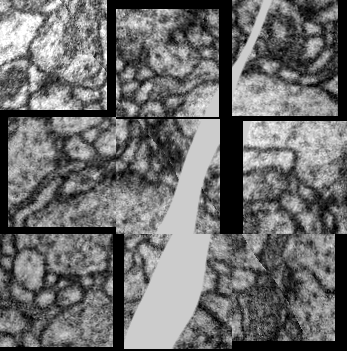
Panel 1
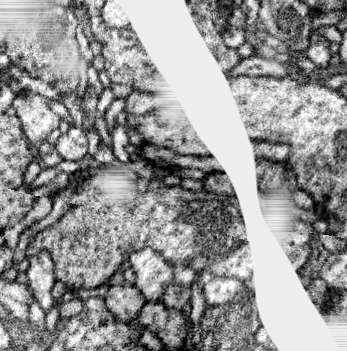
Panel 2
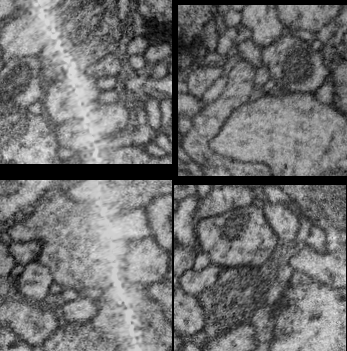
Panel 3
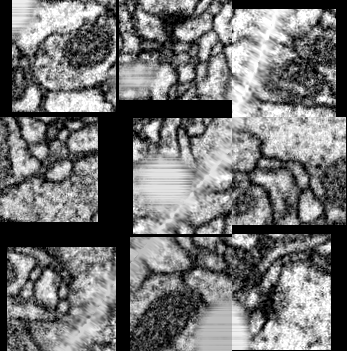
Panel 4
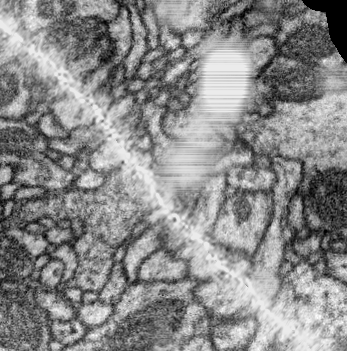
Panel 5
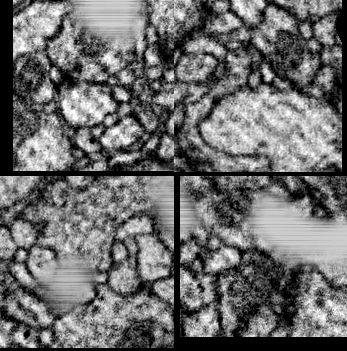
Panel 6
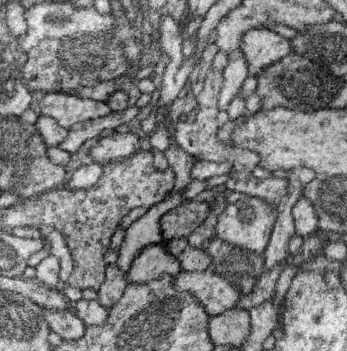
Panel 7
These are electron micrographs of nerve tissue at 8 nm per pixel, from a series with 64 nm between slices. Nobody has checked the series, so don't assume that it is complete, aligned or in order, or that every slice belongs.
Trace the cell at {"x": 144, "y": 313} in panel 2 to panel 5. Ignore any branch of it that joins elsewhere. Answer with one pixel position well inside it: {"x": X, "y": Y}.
{"x": 224, "y": 298}

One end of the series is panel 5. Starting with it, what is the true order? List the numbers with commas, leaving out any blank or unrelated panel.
5, 7, 4, 3, 6, 1, 2

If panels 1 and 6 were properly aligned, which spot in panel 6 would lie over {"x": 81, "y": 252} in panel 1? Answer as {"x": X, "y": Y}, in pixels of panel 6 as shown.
{"x": 92, "y": 247}

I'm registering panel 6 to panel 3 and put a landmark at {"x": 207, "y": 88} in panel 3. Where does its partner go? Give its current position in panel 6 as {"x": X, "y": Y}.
{"x": 198, "y": 77}

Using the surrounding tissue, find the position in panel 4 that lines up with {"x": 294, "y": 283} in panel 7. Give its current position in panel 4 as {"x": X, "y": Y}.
{"x": 284, "y": 269}

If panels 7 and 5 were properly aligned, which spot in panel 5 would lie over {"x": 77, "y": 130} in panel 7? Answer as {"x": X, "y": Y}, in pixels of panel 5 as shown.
{"x": 80, "y": 133}

